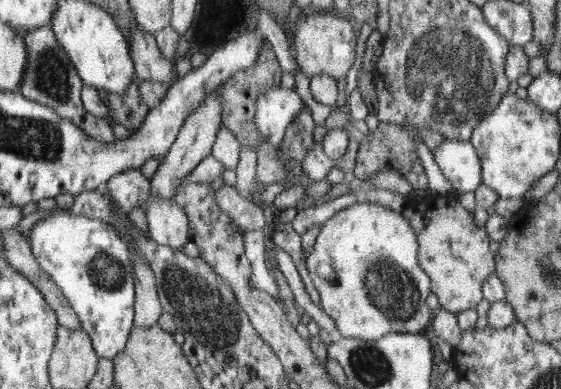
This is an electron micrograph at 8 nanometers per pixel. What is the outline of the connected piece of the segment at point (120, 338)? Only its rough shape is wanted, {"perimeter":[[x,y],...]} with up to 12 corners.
{"perimeter":[[58,208],[29,235],[100,360],[134,328],[135,272],[110,225]]}

